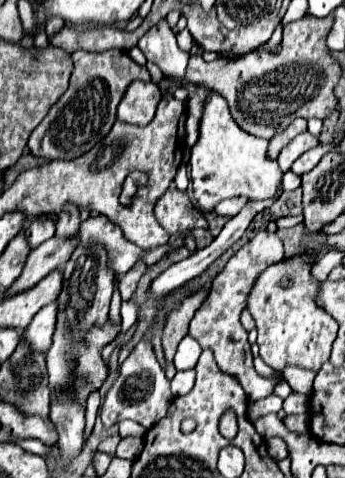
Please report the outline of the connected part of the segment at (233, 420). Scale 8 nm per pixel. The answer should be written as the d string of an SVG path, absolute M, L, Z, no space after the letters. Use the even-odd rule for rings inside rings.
M227 410L220 420L220 430L228 440L232 440L238 432L237 418L233 411Z

